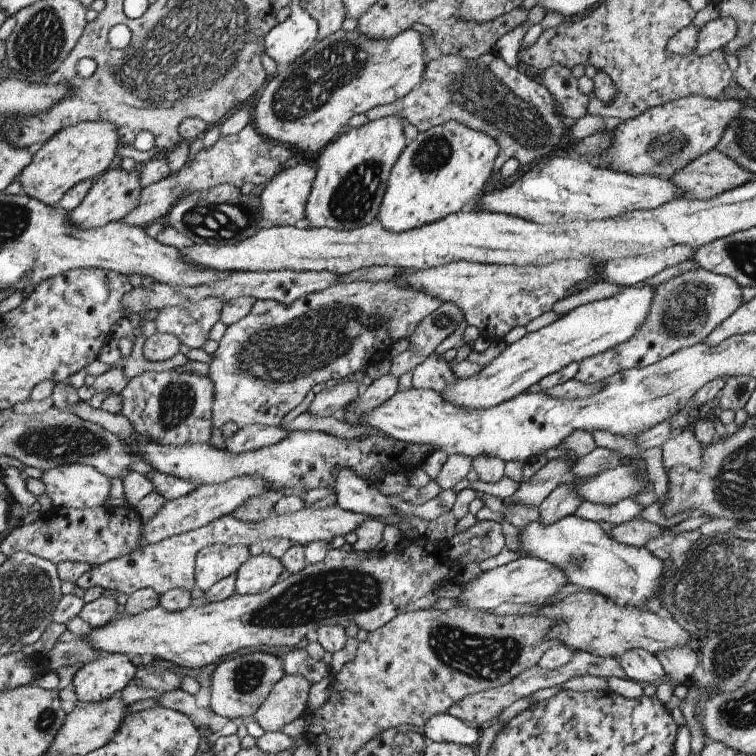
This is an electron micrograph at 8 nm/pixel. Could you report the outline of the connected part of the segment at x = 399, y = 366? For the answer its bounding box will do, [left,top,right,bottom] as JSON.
[390,303,463,378]

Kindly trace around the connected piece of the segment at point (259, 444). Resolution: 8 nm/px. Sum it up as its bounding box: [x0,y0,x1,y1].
[225,423,288,454]

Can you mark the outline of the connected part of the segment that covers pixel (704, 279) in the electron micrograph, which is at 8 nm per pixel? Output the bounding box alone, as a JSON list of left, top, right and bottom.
[574,267,742,384]

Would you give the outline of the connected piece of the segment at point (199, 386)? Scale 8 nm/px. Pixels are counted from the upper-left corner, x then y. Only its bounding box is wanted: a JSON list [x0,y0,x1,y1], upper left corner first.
[119,368,215,446]

